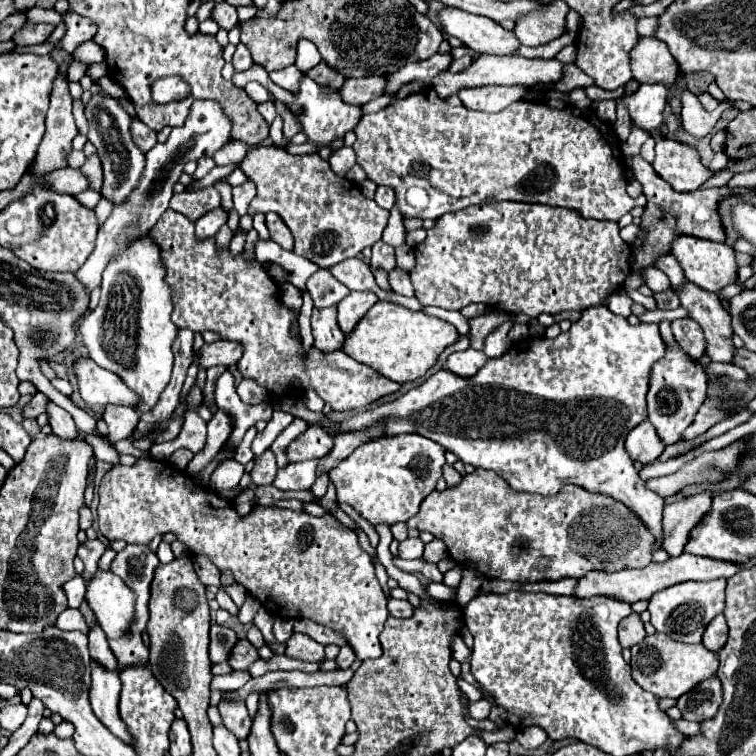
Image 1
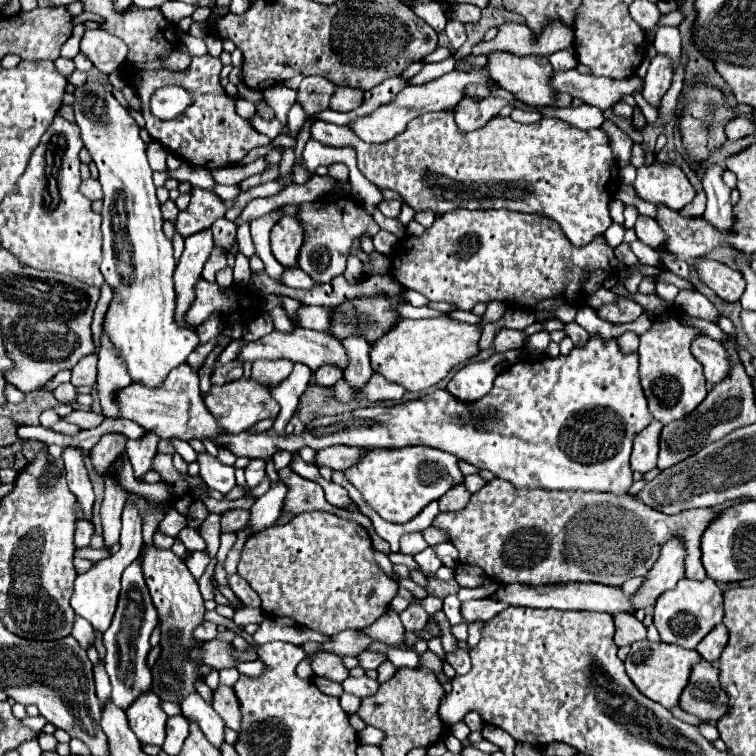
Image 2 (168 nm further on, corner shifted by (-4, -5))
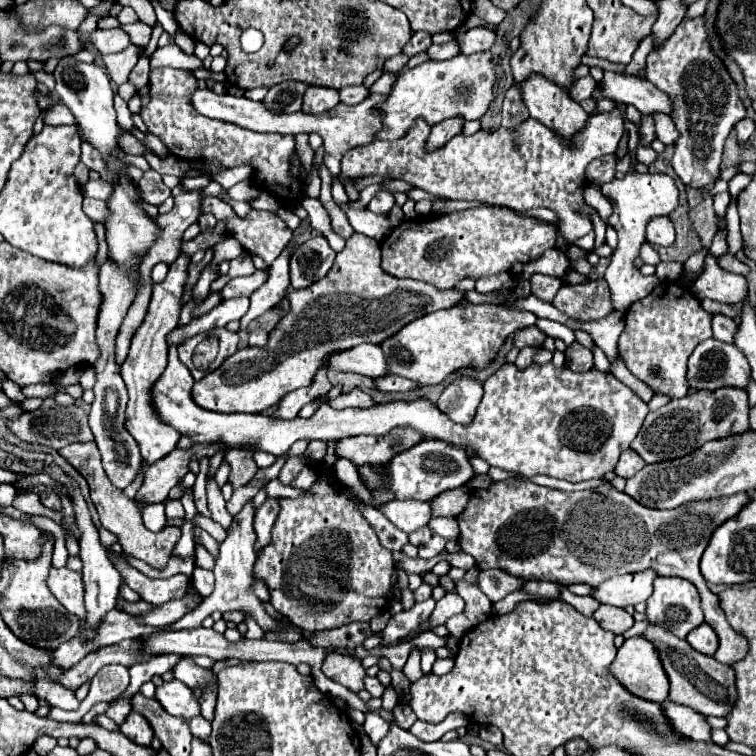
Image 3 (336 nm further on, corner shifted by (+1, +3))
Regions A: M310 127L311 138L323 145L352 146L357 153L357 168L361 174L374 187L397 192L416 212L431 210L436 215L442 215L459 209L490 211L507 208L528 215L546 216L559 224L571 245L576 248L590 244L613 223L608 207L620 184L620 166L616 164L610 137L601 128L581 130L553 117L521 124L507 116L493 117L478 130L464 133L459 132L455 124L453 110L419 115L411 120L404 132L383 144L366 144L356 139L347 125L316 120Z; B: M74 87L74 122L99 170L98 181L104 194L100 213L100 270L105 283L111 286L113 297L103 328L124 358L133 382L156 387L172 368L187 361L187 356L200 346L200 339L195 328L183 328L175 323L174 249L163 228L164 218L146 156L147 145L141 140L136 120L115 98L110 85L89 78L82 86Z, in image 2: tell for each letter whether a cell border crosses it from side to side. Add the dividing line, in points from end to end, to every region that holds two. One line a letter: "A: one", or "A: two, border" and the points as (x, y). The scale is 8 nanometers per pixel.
A: one
B: one

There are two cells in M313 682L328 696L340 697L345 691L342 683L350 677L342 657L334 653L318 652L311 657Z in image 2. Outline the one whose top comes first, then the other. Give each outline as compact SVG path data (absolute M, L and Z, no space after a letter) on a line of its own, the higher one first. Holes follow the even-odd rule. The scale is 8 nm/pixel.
M318 652L311 657L313 676L323 676L327 680L342 684L350 677L349 669L346 668L342 657L334 653Z
M313 676L312 678L314 684L328 696L333 696L335 698L340 697L345 691L342 689L342 684L327 680L323 676Z

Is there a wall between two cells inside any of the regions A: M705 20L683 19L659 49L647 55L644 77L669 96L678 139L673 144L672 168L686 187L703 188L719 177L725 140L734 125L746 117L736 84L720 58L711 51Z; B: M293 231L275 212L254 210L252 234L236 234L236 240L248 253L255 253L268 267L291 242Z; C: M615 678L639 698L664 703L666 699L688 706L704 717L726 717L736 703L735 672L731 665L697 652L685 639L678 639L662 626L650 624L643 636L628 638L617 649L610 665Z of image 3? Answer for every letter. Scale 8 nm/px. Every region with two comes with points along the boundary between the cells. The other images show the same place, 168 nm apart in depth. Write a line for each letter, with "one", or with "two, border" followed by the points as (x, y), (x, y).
A: one
B: one
C: two, border (642, 636), (645, 636), (653, 644), (659, 654), (662, 667), (669, 681), (668, 698)

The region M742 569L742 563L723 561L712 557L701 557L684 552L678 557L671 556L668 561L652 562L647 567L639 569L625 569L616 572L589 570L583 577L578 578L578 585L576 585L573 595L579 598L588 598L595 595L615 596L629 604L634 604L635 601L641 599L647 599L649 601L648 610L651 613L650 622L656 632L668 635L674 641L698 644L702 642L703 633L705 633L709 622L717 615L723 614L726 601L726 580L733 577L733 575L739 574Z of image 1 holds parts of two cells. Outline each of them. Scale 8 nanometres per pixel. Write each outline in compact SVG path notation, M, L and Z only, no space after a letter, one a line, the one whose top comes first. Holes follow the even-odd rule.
M684 552L678 557L671 556L668 561L652 562L647 567L639 569L625 569L616 572L589 570L583 577L578 578L578 585L576 585L573 595L579 598L588 598L595 595L615 596L626 603L634 604L635 601L648 600L658 591L663 591L663 589L668 589L672 585L677 585L684 581L709 581L719 578L727 580L733 575L739 574L742 569L742 563L723 561L712 557L701 557Z
M723 578L709 581L684 581L668 589L658 591L648 599L651 625L656 632L668 635L674 641L687 644L702 642L703 633L709 622L723 614L726 601L726 583Z

